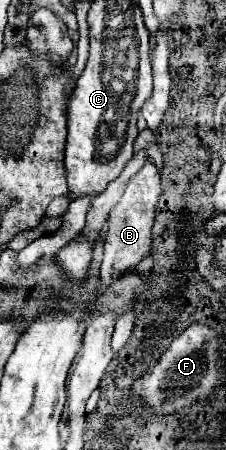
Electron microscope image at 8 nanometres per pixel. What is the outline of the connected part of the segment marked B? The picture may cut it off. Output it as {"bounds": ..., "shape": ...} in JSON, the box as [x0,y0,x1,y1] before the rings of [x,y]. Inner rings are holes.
{"bounds":[99,158,161,290],"shape":[[[147,158],[143,168],[129,178],[127,182],[127,188],[121,196],[121,200],[115,204],[115,208],[109,212],[109,230],[107,230],[107,236],[105,236],[105,252],[103,252],[103,262],[101,262],[101,286],[99,290],[103,290],[105,286],[109,286],[115,278],[119,278],[129,266],[135,266],[143,260],[143,256],[149,252],[149,246],[151,246],[151,226],[153,226],[153,216],[155,216],[155,206],[157,206],[157,198],[161,194],[161,182],[159,182],[159,172],[155,168],[155,164]]]}

